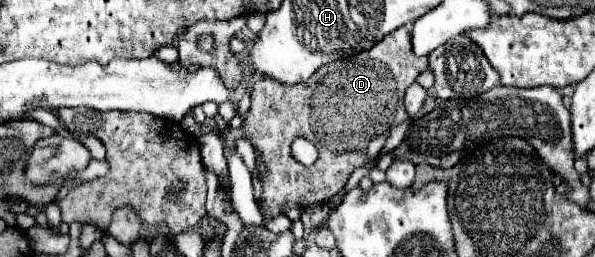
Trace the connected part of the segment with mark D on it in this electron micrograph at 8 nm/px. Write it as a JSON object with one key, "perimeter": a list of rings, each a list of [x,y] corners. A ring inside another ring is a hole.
{"perimeter":[[[401,27],[373,49],[357,53],[357,57],[323,65],[309,81],[281,85],[281,81],[269,77],[259,79],[253,85],[249,117],[239,129],[227,127],[223,141],[229,149],[235,149],[237,139],[247,139],[259,151],[263,165],[261,211],[265,217],[273,219],[283,215],[285,205],[305,209],[307,205],[327,203],[337,195],[357,167],[379,155],[391,129],[409,119],[403,107],[403,95],[425,69],[427,57],[413,55],[409,27]],[[297,137],[311,141],[319,151],[311,167],[301,165],[289,155],[289,145]]]}

